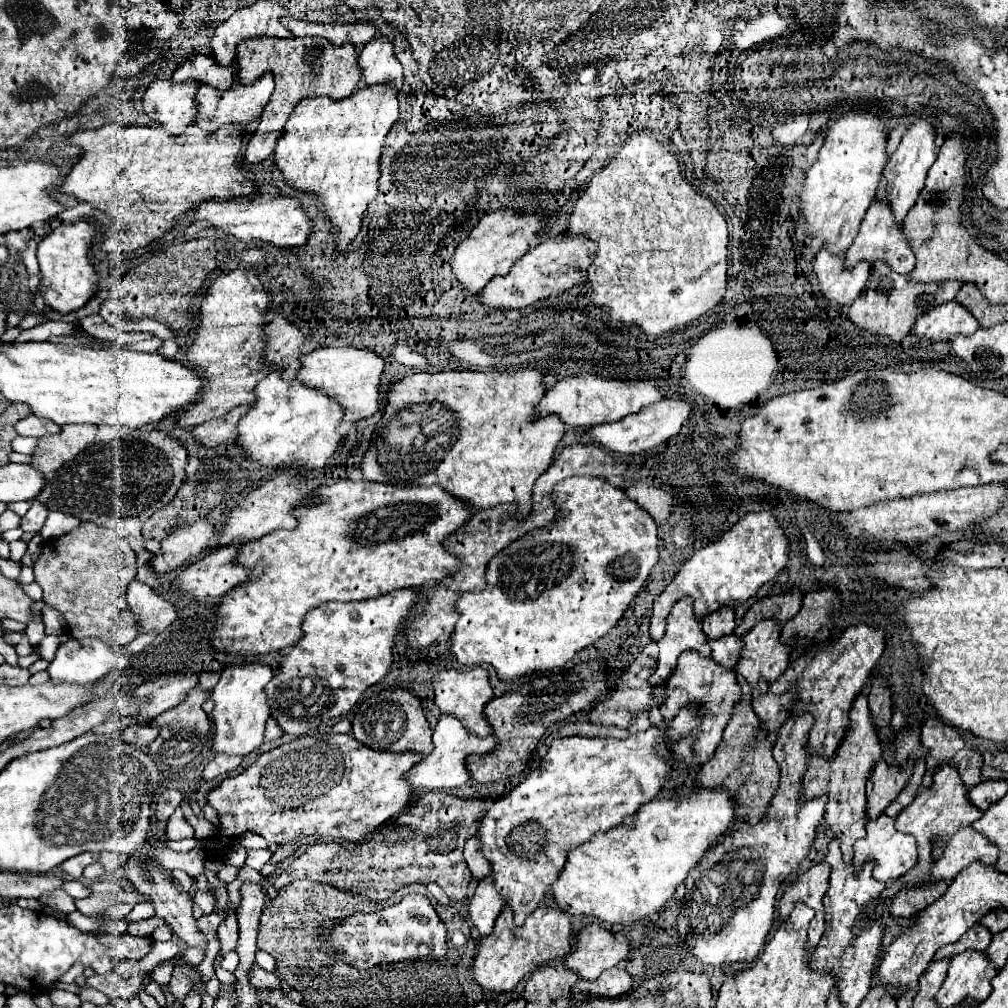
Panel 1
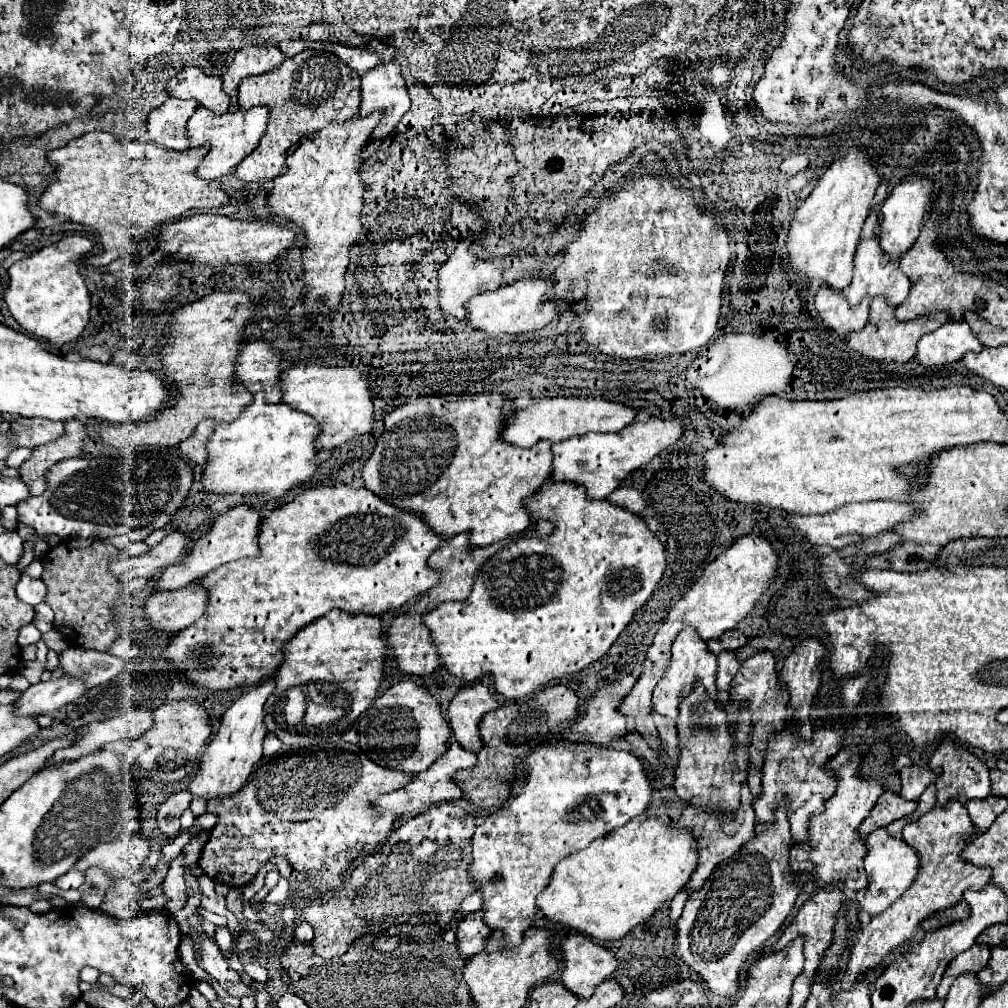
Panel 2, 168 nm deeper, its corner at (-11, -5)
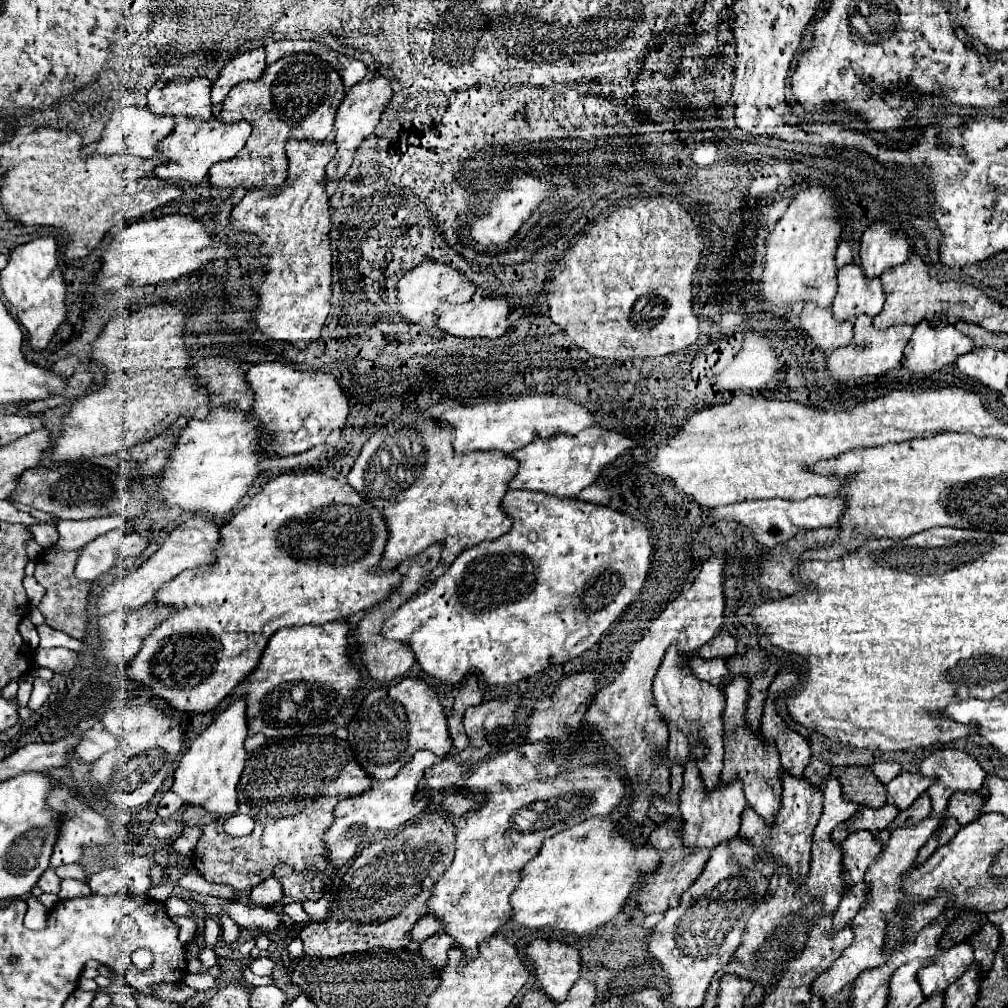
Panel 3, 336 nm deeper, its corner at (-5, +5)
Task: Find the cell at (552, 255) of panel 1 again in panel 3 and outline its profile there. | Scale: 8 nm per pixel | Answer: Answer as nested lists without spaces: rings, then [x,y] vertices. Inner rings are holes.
[[[474,297],[468,303],[460,305],[440,305],[434,313],[438,319],[438,329],[464,339],[474,337],[500,337],[508,331],[508,301],[504,297]]]

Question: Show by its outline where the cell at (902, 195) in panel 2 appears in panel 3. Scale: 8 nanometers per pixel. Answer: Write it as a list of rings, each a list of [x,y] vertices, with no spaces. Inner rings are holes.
[[[888,223],[872,225],[860,239],[860,265],[868,279],[902,265],[910,257],[910,241]]]

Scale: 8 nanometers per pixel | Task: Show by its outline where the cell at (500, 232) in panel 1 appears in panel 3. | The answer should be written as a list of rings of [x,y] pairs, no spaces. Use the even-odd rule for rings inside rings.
[[[426,261],[424,265],[414,267],[412,271],[408,271],[398,283],[398,315],[404,323],[426,323],[426,319],[434,313],[434,309],[440,303],[466,303],[472,299],[476,287],[468,283],[468,279],[464,275],[460,275],[454,267],[444,265],[444,263],[434,263],[434,261]]]

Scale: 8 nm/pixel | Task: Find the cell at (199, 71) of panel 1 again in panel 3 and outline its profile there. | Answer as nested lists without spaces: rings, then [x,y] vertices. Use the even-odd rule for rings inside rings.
[[[204,77],[196,79],[176,79],[164,83],[162,87],[152,87],[148,91],[146,107],[156,115],[168,117],[186,117],[208,121],[212,117],[210,103],[212,83]]]

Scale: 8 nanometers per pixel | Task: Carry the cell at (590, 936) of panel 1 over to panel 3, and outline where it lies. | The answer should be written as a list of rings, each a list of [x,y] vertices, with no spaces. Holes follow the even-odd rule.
[[[534,939],[526,947],[526,957],[534,965],[538,989],[556,1003],[564,1001],[568,989],[580,977],[580,953],[558,941]]]

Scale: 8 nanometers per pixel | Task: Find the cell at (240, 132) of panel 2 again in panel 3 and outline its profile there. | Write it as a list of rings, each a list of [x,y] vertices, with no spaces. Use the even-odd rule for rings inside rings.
[[[212,117],[210,121],[196,121],[196,119],[176,121],[172,133],[158,145],[160,165],[154,169],[154,175],[164,181],[172,181],[174,185],[178,183],[198,185],[214,163],[236,157],[236,153],[244,147],[248,137],[250,137],[250,125],[246,121],[230,125],[222,123],[216,117]]]

